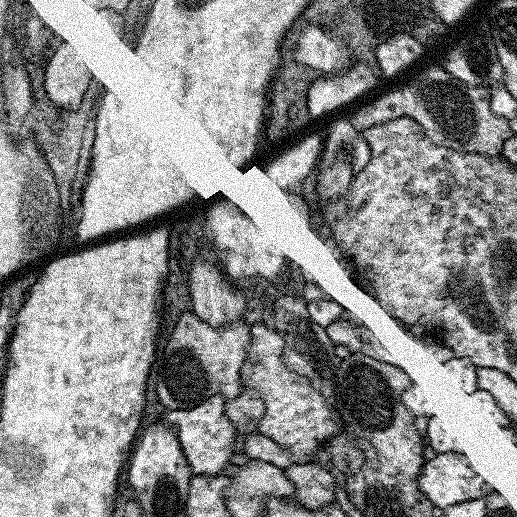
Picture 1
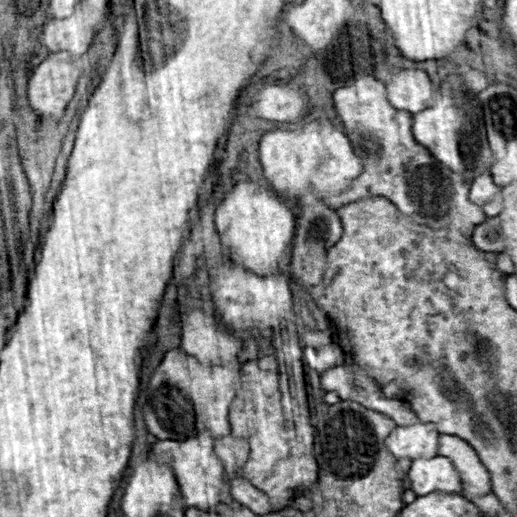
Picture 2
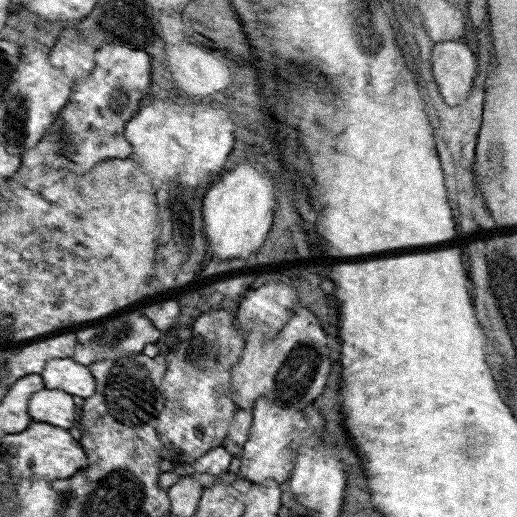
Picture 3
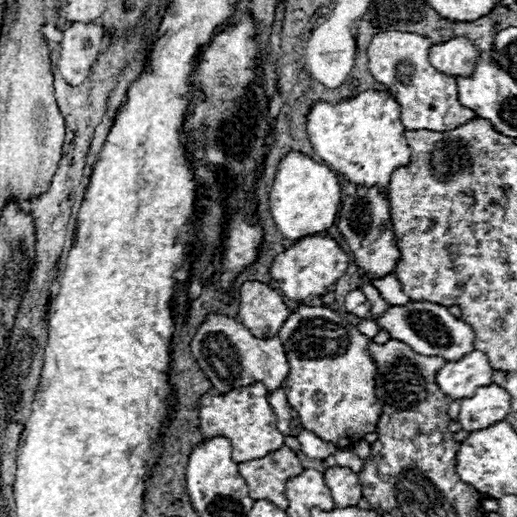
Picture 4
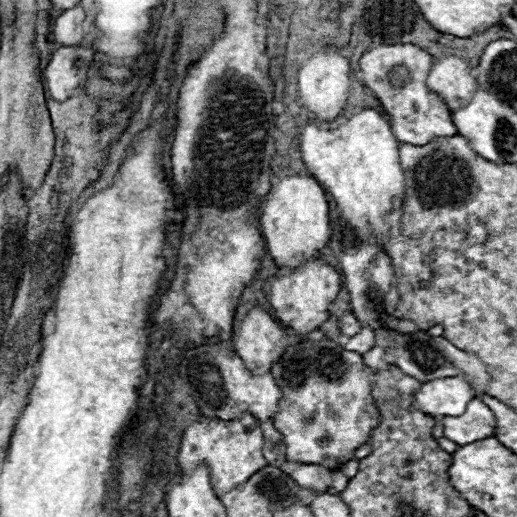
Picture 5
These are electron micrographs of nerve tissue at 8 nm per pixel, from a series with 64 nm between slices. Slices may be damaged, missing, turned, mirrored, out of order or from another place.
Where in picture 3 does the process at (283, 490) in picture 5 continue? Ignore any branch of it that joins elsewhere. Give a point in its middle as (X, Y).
(260, 504)

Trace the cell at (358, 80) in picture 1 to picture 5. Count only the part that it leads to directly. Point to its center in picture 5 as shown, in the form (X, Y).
(359, 165)

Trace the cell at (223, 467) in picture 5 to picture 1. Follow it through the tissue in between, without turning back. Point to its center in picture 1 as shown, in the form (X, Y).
(205, 434)

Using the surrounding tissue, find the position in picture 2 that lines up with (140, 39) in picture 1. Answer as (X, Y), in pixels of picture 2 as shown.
(98, 85)

